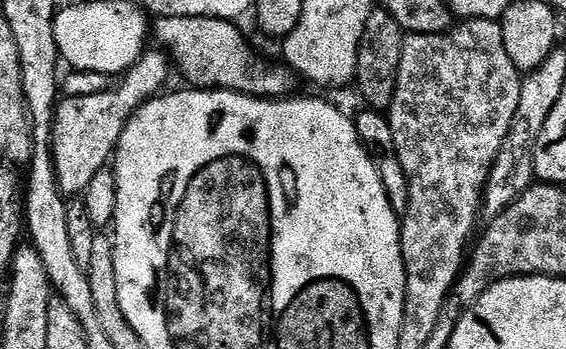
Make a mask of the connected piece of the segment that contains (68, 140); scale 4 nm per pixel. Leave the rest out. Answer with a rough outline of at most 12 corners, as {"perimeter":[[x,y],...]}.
{"perimeter":[[148,49],[123,83],[55,108],[59,189],[82,196],[173,66]]}

